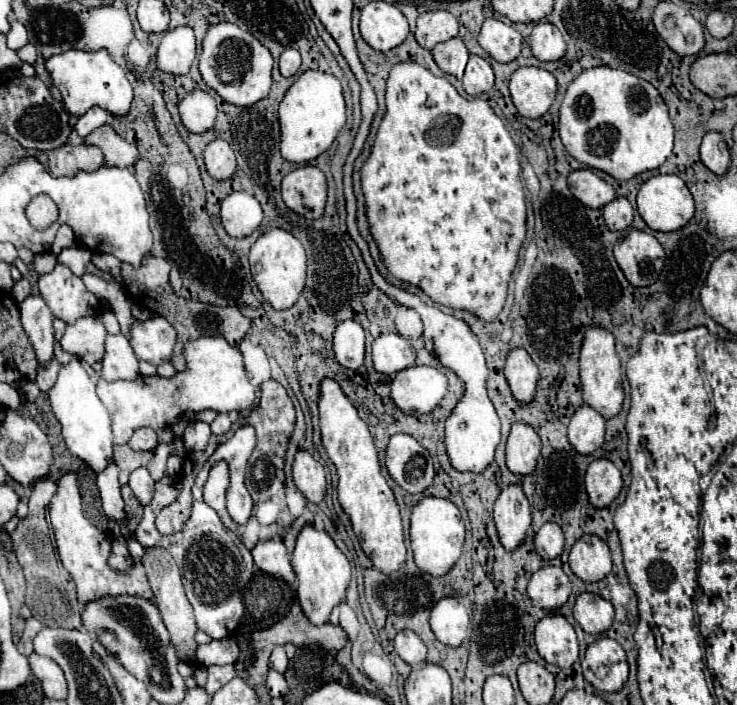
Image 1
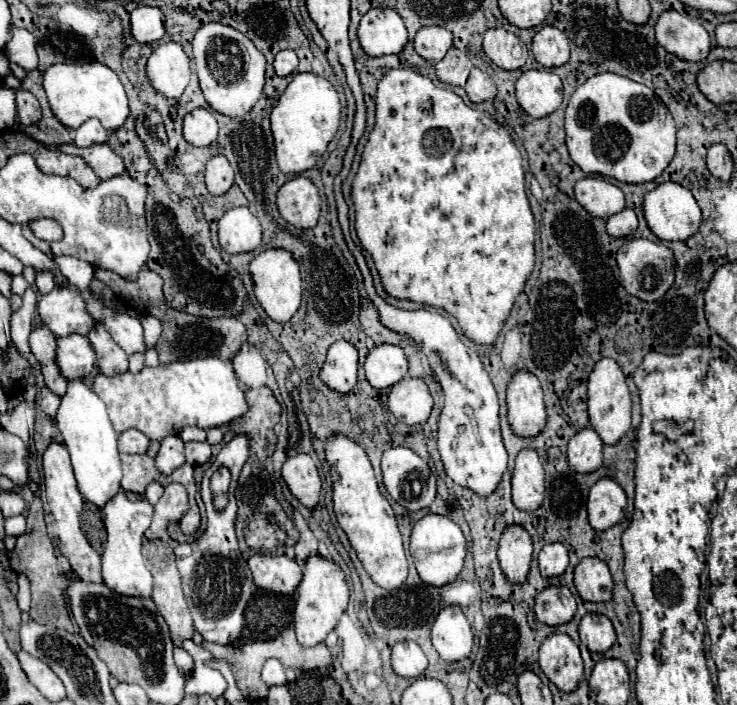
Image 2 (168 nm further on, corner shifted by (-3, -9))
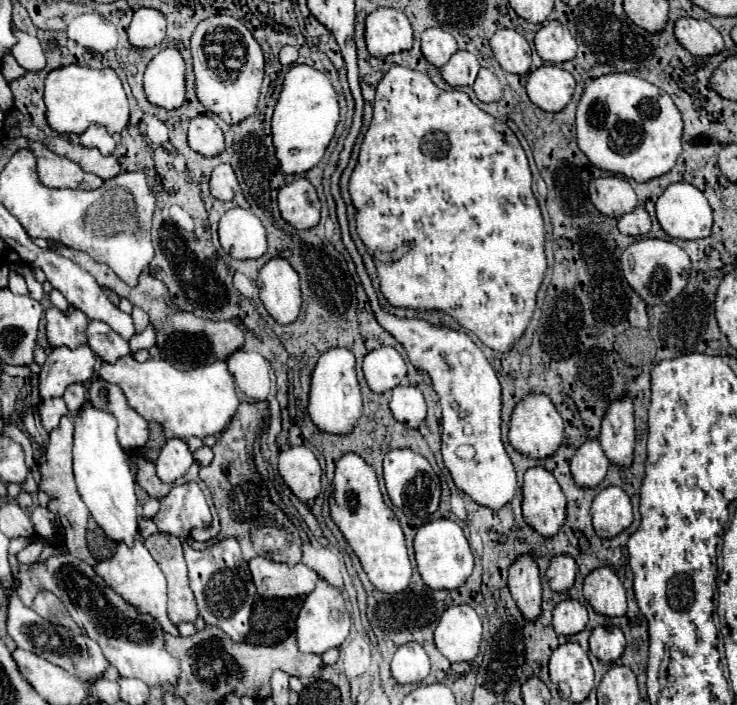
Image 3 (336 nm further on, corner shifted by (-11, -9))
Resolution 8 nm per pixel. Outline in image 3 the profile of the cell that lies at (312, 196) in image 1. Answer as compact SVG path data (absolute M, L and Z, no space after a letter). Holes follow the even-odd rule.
M296 179L280 189L278 209L286 223L296 229L310 229L320 221L320 201L308 179Z

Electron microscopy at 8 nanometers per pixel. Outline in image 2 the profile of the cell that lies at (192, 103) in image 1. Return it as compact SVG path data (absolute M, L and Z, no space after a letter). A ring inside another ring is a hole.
M194 109L184 117L184 139L196 147L208 147L218 137L218 123L208 109Z

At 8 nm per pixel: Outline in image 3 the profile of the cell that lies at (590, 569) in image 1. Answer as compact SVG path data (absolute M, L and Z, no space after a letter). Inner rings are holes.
M598 567L584 581L584 599L604 617L622 617L626 613L626 591L610 567Z

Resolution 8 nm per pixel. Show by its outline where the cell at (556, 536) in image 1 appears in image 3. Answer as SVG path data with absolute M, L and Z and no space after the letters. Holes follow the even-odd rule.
M556 555L556 557L550 561L550 567L548 567L548 571L546 571L550 589L552 589L552 591L558 591L558 593L568 591L568 589L574 585L576 573L578 573L576 561L574 561L570 555Z

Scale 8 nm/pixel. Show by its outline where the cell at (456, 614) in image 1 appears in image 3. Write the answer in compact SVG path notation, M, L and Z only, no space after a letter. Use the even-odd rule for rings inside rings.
M470 605L448 607L434 629L434 643L438 651L452 663L472 661L478 655L480 641L480 617Z

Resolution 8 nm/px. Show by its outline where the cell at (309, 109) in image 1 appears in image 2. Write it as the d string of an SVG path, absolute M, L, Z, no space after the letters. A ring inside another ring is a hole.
M296 73L278 105L272 109L272 133L276 147L276 161L286 175L298 175L312 169L324 155L328 143L334 139L340 125L340 97L332 83L316 73Z

